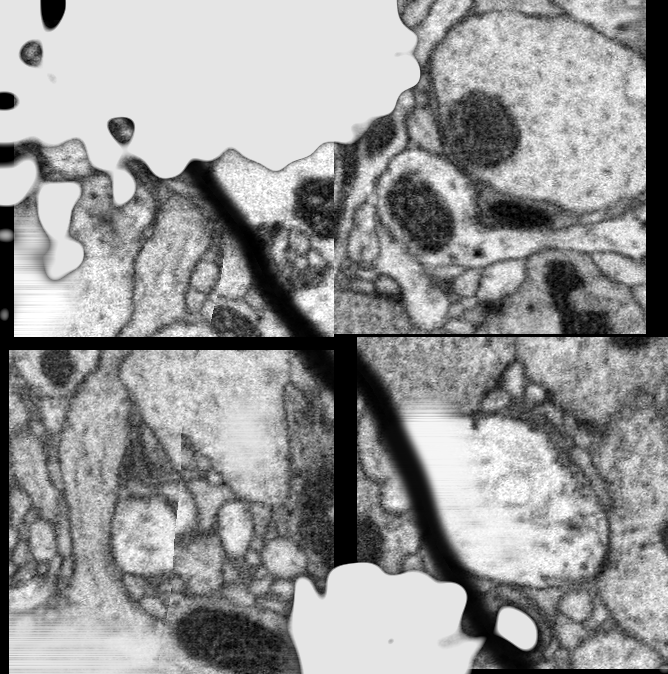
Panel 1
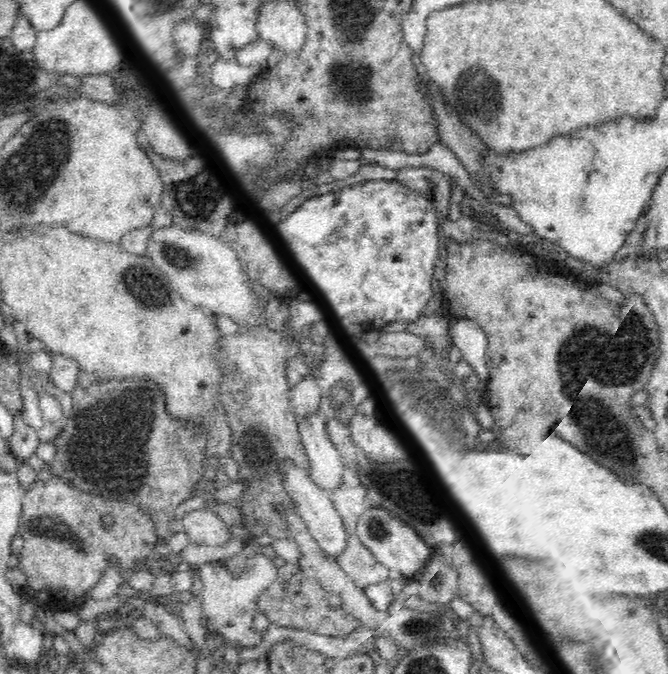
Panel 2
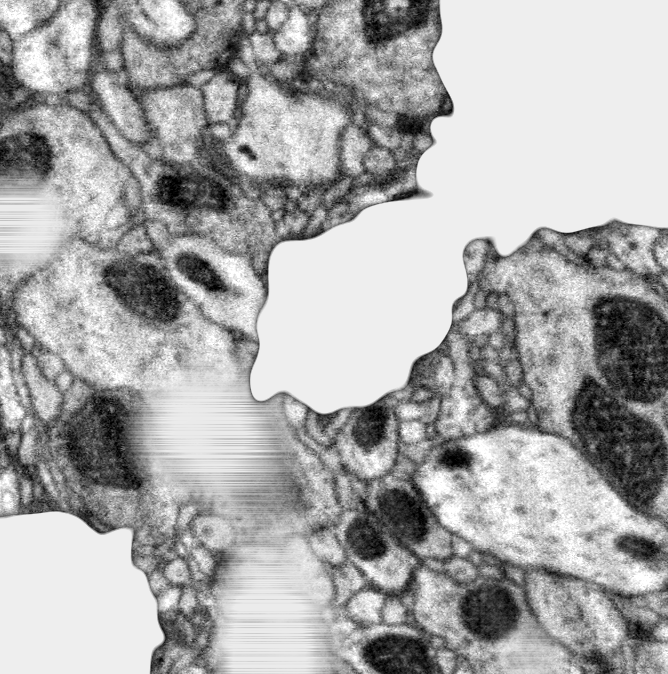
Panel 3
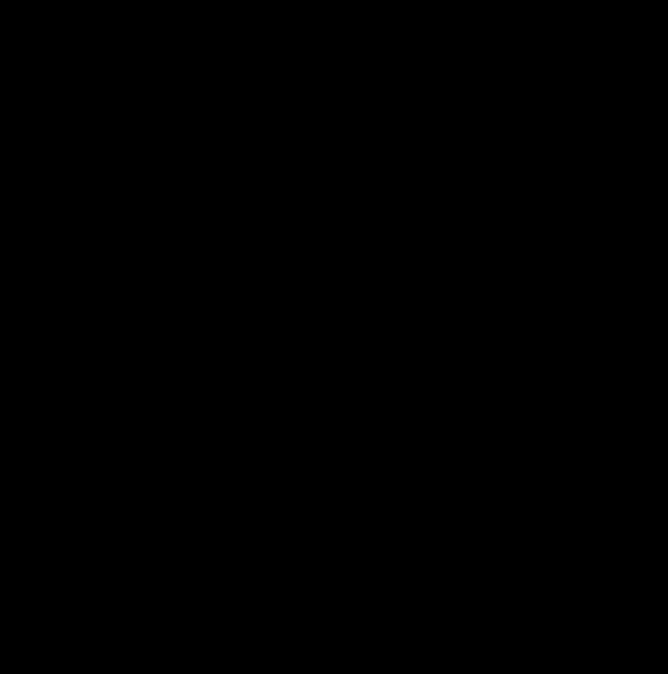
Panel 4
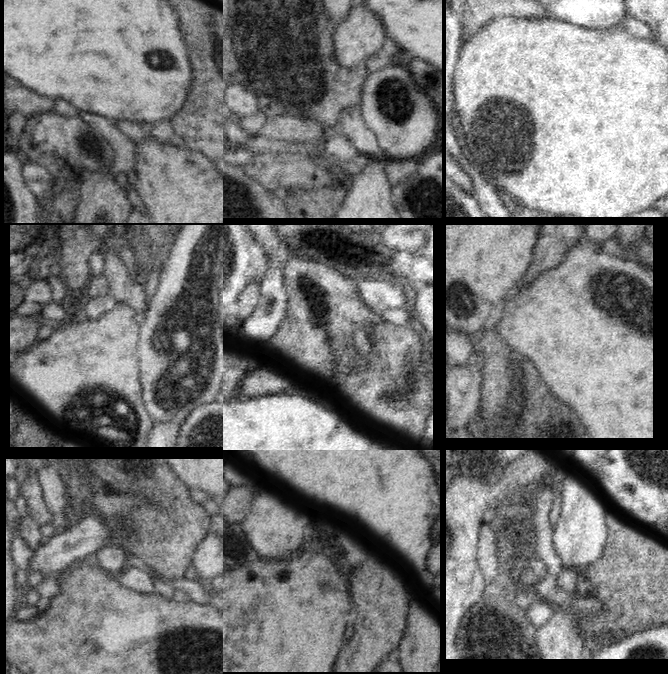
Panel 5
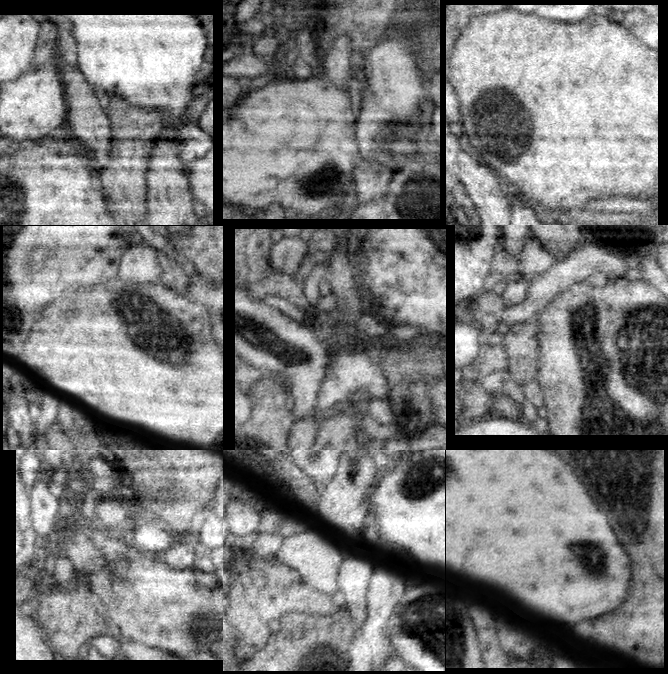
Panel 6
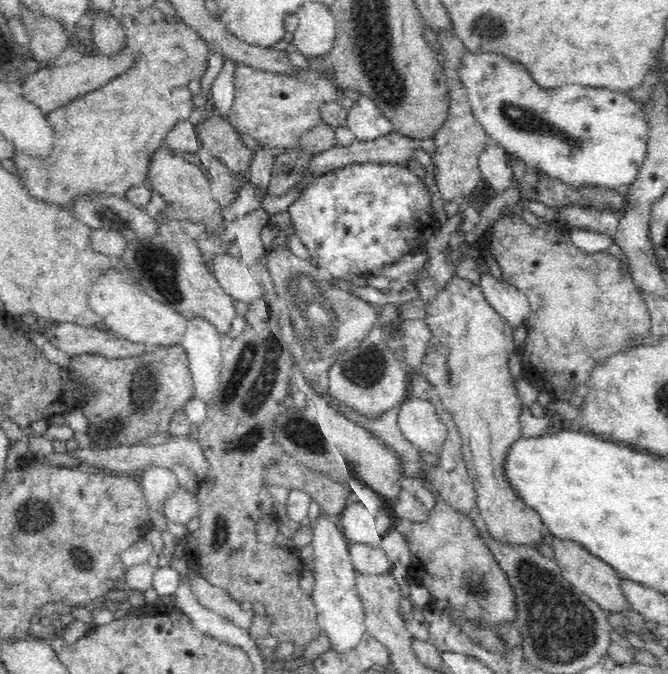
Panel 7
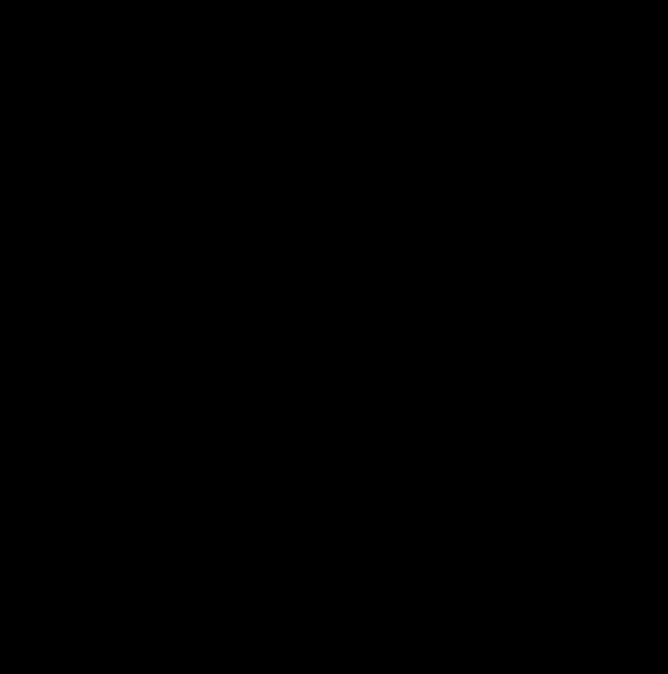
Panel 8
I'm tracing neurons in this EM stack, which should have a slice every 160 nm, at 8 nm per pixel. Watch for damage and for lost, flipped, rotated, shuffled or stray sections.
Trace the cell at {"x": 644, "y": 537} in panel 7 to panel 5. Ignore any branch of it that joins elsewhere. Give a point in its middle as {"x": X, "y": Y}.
{"x": 75, "y": 19}

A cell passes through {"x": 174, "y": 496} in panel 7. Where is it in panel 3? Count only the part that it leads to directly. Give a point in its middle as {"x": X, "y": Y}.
{"x": 217, "y": 534}

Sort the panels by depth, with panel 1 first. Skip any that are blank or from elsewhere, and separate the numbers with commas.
1, 5, 6, 3, 2, 7

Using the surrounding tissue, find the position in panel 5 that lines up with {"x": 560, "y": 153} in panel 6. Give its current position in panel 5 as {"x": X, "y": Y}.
{"x": 563, "y": 147}

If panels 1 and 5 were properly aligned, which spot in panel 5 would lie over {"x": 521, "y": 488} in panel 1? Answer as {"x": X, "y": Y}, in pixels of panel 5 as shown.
{"x": 99, "y": 16}

